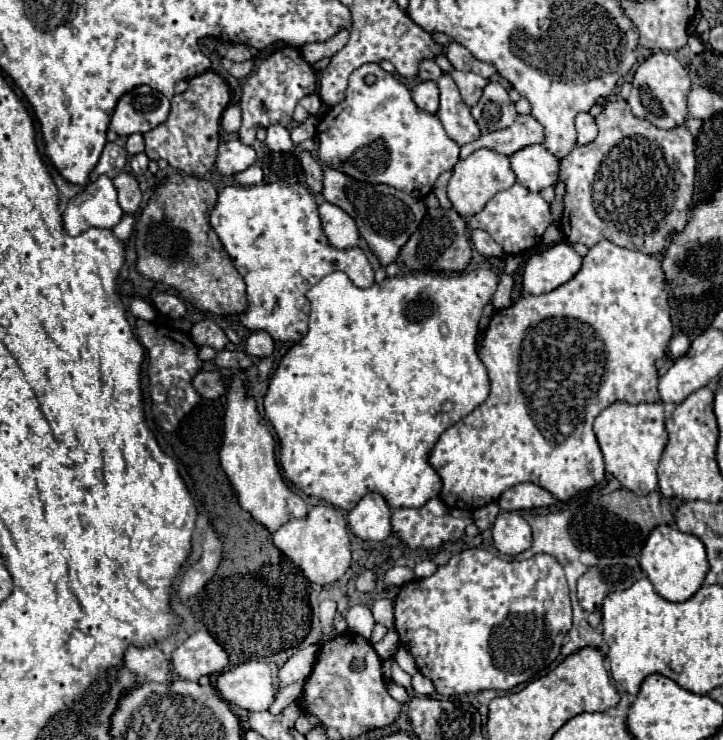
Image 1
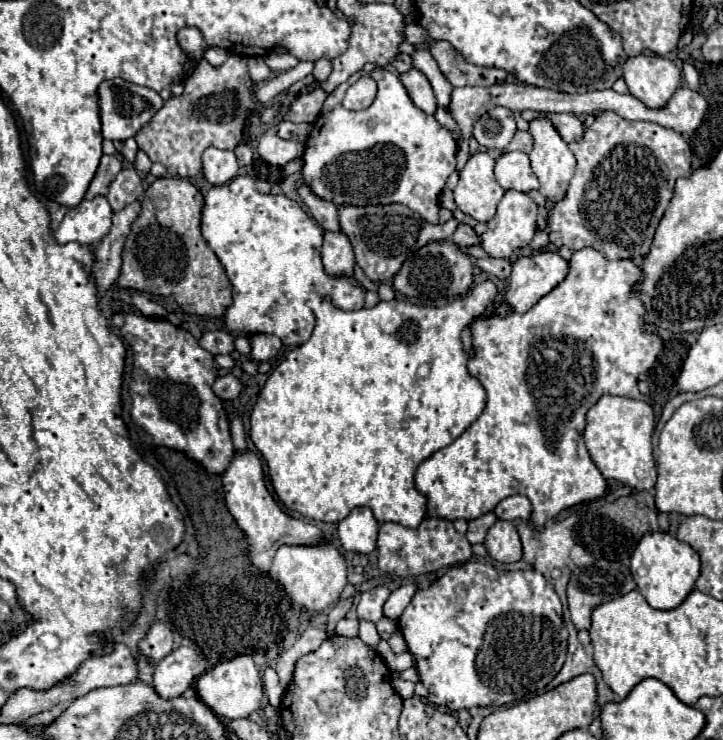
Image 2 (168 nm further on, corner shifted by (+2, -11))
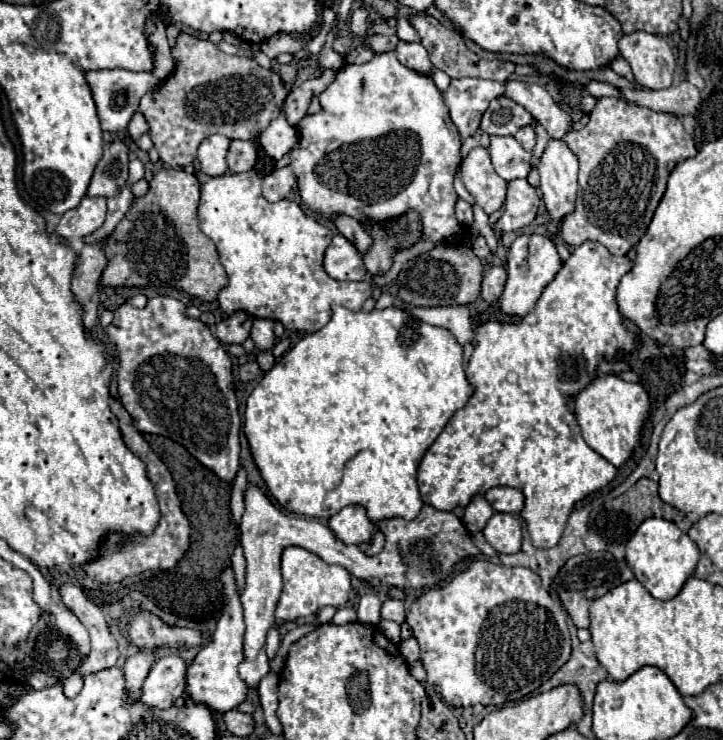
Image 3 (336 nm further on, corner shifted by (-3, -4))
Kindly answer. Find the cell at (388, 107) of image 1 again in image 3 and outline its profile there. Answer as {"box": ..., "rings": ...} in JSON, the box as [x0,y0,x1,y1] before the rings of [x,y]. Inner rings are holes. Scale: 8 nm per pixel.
{"box":[287,52,469,244],"rings":[[[383,52],[365,64],[345,64],[339,68],[335,80],[319,94],[319,100],[323,112],[307,114],[299,120],[299,140],[287,154],[297,178],[299,196],[309,210],[325,220],[345,214],[357,222],[371,220],[377,224],[415,210],[423,218],[421,240],[441,244],[461,242],[467,236],[469,228],[463,228],[455,218],[457,194],[453,190],[453,178],[461,164],[461,138],[431,76],[403,66],[395,52]],[[391,130],[391,138],[381,138]]]}

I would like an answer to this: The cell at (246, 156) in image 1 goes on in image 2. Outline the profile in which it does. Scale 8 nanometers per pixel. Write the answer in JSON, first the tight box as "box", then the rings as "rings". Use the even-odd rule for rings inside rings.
{"box":[202,147,240,185],"rings":[[[208,147],[202,155],[202,173],[208,183],[212,185],[224,185],[232,181],[236,175],[240,175],[240,165],[236,161],[234,151],[222,151],[216,147]]]}

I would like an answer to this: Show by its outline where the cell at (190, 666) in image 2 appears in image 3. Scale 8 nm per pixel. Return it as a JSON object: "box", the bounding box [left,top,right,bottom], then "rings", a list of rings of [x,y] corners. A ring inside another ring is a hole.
{"box":[141,654,187,708],"rings":[[[169,654],[157,660],[145,678],[141,702],[151,708],[171,708],[185,692],[187,662],[179,654]]]}

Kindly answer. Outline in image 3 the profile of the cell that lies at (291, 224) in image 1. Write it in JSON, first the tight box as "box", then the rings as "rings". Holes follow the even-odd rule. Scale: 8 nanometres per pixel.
{"box":[199,170,371,334],"rings":[[[255,170],[241,174],[223,174],[209,178],[201,186],[199,202],[199,224],[201,230],[215,242],[219,252],[219,262],[223,264],[229,284],[221,288],[217,300],[227,314],[249,312],[253,318],[279,320],[289,332],[311,334],[321,330],[331,320],[331,304],[337,302],[347,310],[361,310],[363,302],[371,296],[369,282],[337,282],[323,270],[325,248],[333,240],[333,232],[319,224],[315,218],[303,212],[303,208],[289,198],[275,204],[267,202],[261,194],[261,178]]]}

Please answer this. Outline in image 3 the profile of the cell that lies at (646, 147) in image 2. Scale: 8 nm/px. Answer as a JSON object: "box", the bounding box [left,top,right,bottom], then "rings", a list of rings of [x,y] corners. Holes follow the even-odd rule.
{"box":[561,98,697,256],"rings":[[[601,98],[589,116],[589,124],[577,132],[567,132],[563,142],[579,160],[579,194],[575,212],[569,214],[561,224],[561,238],[571,248],[577,248],[587,240],[595,240],[615,256],[625,256],[645,234],[653,212],[665,194],[669,172],[681,160],[697,154],[693,138],[685,132],[675,114],[653,112],[651,108],[631,106],[615,98]]]}

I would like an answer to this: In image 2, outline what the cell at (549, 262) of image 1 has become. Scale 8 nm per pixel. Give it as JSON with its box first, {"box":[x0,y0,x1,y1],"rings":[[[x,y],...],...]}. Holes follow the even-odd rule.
{"box":[506,251,568,313],"rings":[[[544,251],[532,257],[522,257],[512,265],[506,301],[518,313],[526,313],[568,275],[568,261],[558,253]]]}

